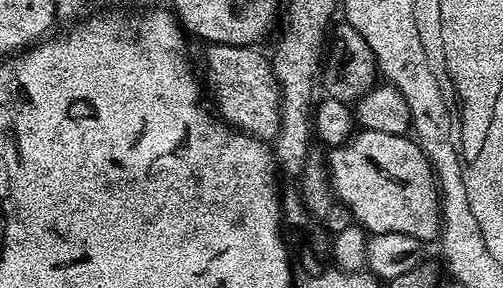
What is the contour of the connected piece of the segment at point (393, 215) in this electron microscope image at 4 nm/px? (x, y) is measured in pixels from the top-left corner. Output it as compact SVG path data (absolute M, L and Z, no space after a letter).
M359 129L349 142L329 151L328 177L333 197L343 202L355 223L370 234L404 232L423 244L442 233L438 179L413 137Z

